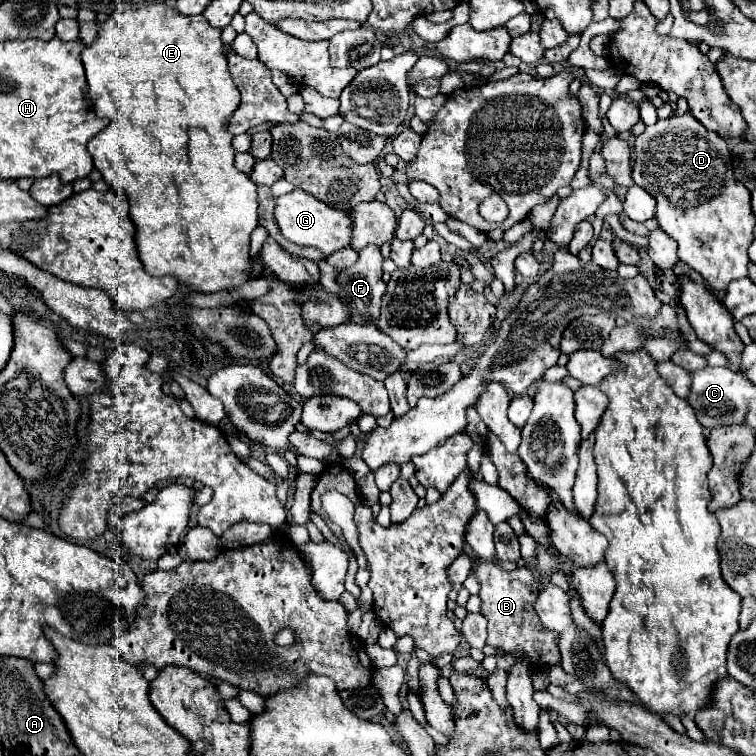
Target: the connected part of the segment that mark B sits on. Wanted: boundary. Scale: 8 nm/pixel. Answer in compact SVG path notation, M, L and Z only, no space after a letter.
M473 557L471 573L477 577L481 591L481 613L489 621L487 631L487 645L501 647L507 653L515 657L527 655L527 659L533 665L559 665L561 655L557 651L555 633L549 633L541 621L537 621L537 613L533 609L533 601L539 593L539 583L535 581L533 573L527 567L517 567L513 571L505 571L499 565L491 561L481 561L479 557Z

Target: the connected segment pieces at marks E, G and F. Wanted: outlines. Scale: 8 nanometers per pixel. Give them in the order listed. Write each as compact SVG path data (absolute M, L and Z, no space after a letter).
M165 3L157 5L143 5L139 9L131 11L115 11L109 15L107 21L99 23L99 31L93 43L89 43L81 51L81 59L85 65L87 73L87 83L89 83L89 99L93 105L93 111L99 117L109 119L109 125L99 131L89 143L87 149L91 153L93 169L101 173L103 180L111 189L121 189L127 193L129 203L131 203L131 219L137 227L137 249L139 257L145 265L145 271L151 275L175 275L179 283L189 285L195 291L203 293L213 293L213 291L223 291L223 289L233 289L239 287L247 281L247 271L251 267L251 257L249 257L249 235L251 231L259 225L259 213L257 213L257 187L255 183L241 171L235 169L233 157L235 149L231 147L233 135L229 133L229 117L235 113L239 105L239 89L235 87L231 73L227 69L227 57L225 57L225 43L221 41L221 31L213 29L203 15L193 15L185 17L177 13L175 7L169 7Z
M295 189L287 195L281 195L275 199L275 221L281 229L281 235L297 245L311 245L321 249L325 255L331 255L337 249L349 247L351 235L353 235L353 227L351 221L347 219L347 215L343 211L337 211L321 201L317 201L313 195Z
M367 245L365 249L359 251L359 261L353 267L347 267L337 275L337 285L339 285L339 299L345 305L349 313L349 321L361 323L361 325L371 325L377 321L379 311L381 311L381 297L385 295L385 283L383 283L383 255L377 245Z

